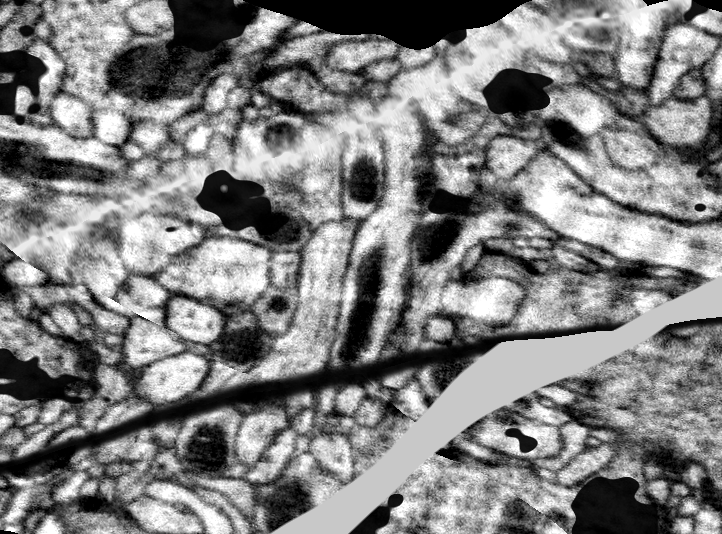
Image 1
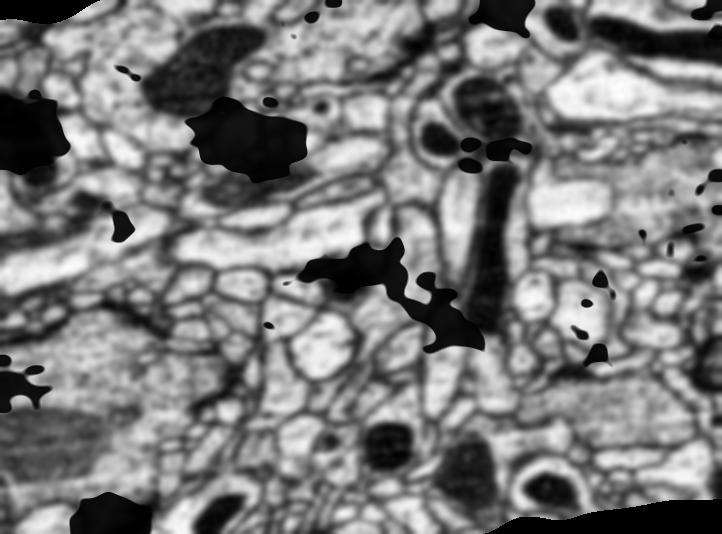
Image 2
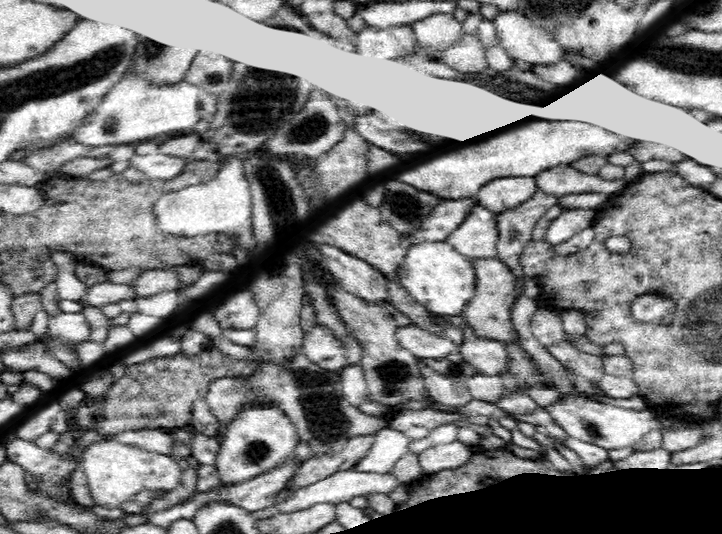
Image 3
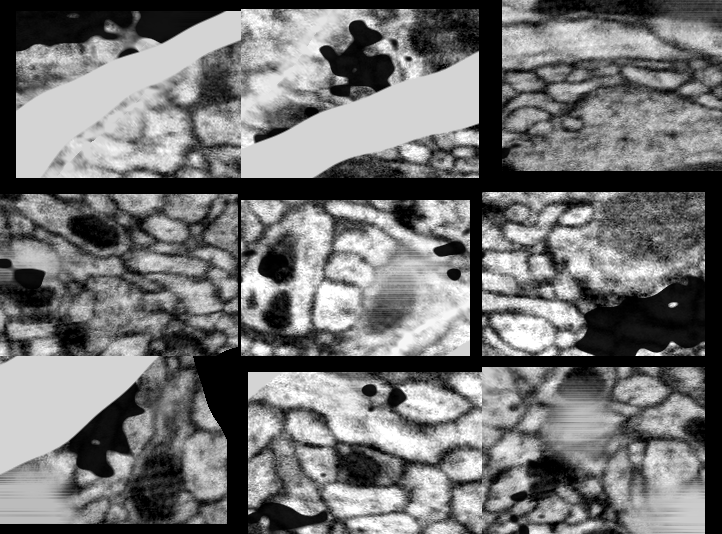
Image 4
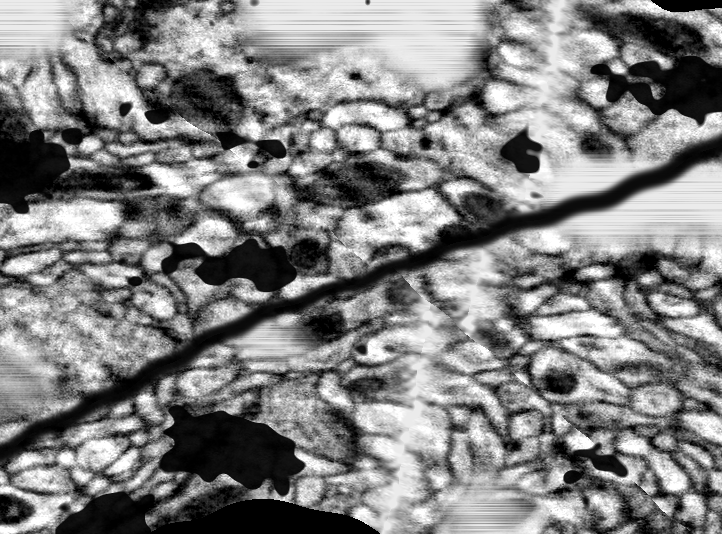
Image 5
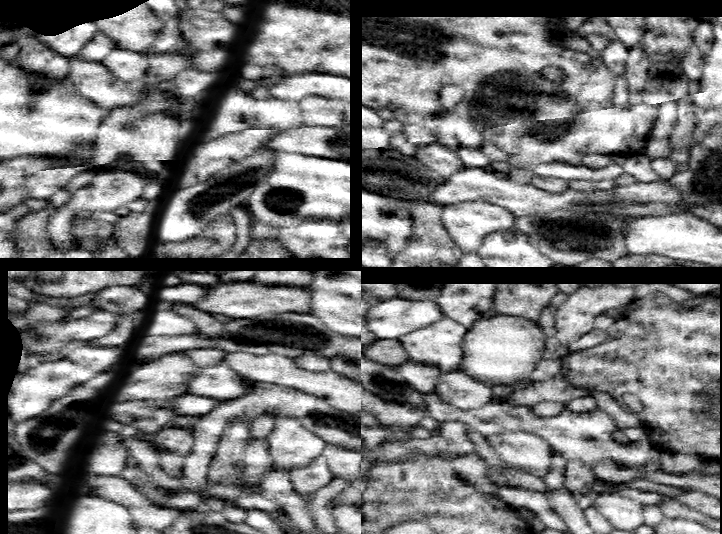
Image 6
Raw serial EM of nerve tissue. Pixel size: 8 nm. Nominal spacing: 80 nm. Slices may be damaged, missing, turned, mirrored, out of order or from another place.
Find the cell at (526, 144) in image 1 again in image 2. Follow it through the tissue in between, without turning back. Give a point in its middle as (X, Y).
(538, 69)

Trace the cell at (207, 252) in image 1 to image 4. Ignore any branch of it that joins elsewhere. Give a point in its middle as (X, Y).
(517, 48)

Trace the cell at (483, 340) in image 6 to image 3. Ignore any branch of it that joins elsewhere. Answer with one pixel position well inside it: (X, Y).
(490, 315)

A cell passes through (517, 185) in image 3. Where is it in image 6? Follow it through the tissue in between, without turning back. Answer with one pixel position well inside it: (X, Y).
(510, 255)

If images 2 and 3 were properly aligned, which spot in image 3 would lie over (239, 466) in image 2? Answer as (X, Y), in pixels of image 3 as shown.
(555, 381)

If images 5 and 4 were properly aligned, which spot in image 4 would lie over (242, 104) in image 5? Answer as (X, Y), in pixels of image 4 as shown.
(414, 34)

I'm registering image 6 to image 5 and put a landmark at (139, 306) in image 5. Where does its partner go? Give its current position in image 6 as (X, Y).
(591, 325)

